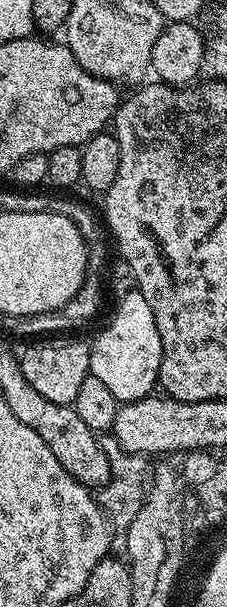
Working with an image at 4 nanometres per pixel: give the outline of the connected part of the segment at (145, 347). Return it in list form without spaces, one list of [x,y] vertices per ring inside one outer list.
[[[137,291],[126,293],[118,301],[118,306],[114,309],[114,314],[110,317],[110,322],[95,335],[94,341],[89,342],[90,346],[90,376],[101,379],[116,395],[119,403],[127,401],[139,401],[151,396],[158,385],[160,375],[160,359],[162,358],[162,348],[160,347],[160,331],[156,331],[156,319],[152,319],[152,307],[148,307],[148,299]]]

